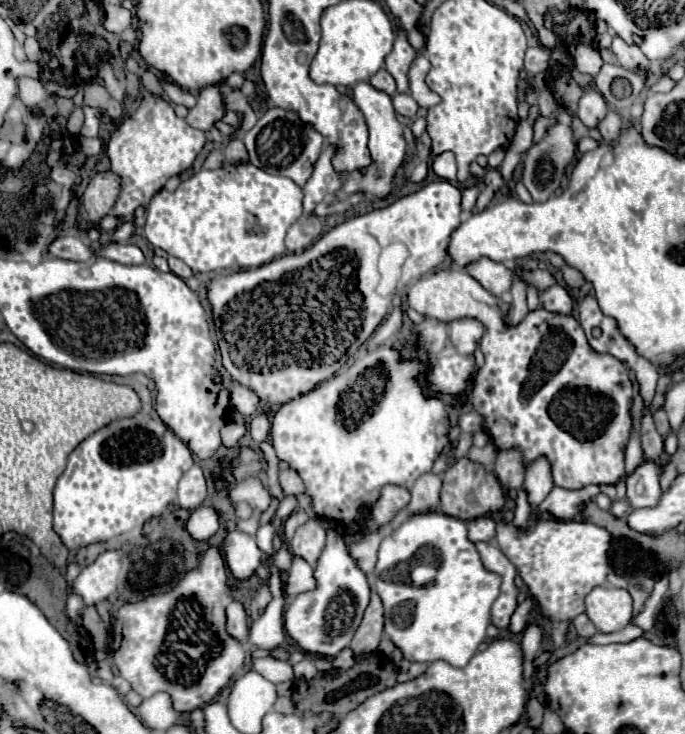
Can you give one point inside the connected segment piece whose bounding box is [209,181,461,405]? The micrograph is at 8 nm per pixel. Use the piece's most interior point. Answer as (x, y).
(282, 328)

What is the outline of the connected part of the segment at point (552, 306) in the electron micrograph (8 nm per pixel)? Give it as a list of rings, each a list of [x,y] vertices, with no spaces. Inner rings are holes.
[[[555,285],[555,287],[547,289],[541,295],[541,303],[543,303],[543,307],[547,307],[547,311],[555,311],[555,313],[565,313],[567,315],[567,313],[575,311],[575,299],[561,285]]]

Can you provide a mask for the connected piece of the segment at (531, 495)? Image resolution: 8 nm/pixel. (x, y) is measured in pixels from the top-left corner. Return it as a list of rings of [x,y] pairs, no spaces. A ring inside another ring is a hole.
[[[537,459],[527,467],[523,489],[527,493],[527,501],[533,509],[539,509],[541,501],[547,497],[547,493],[553,489],[551,469],[547,459]]]

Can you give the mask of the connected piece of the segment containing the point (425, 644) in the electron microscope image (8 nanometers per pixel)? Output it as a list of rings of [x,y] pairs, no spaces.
[[[437,511],[411,515],[381,541],[373,577],[385,607],[385,635],[407,661],[431,663],[443,659],[453,667],[465,667],[479,645],[488,641],[486,631],[491,623],[491,605],[499,597],[501,579],[483,567],[475,545],[467,539],[465,521]]]

